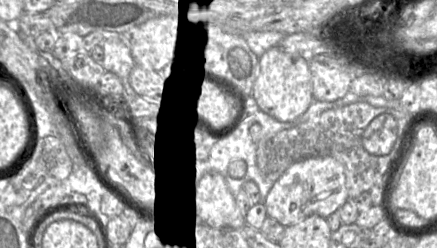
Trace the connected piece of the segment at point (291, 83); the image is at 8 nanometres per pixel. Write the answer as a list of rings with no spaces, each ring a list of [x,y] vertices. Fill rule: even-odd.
[[[273,47],[259,57],[260,71],[252,97],[261,111],[282,122],[292,122],[301,117],[314,101],[312,78],[307,60]]]

